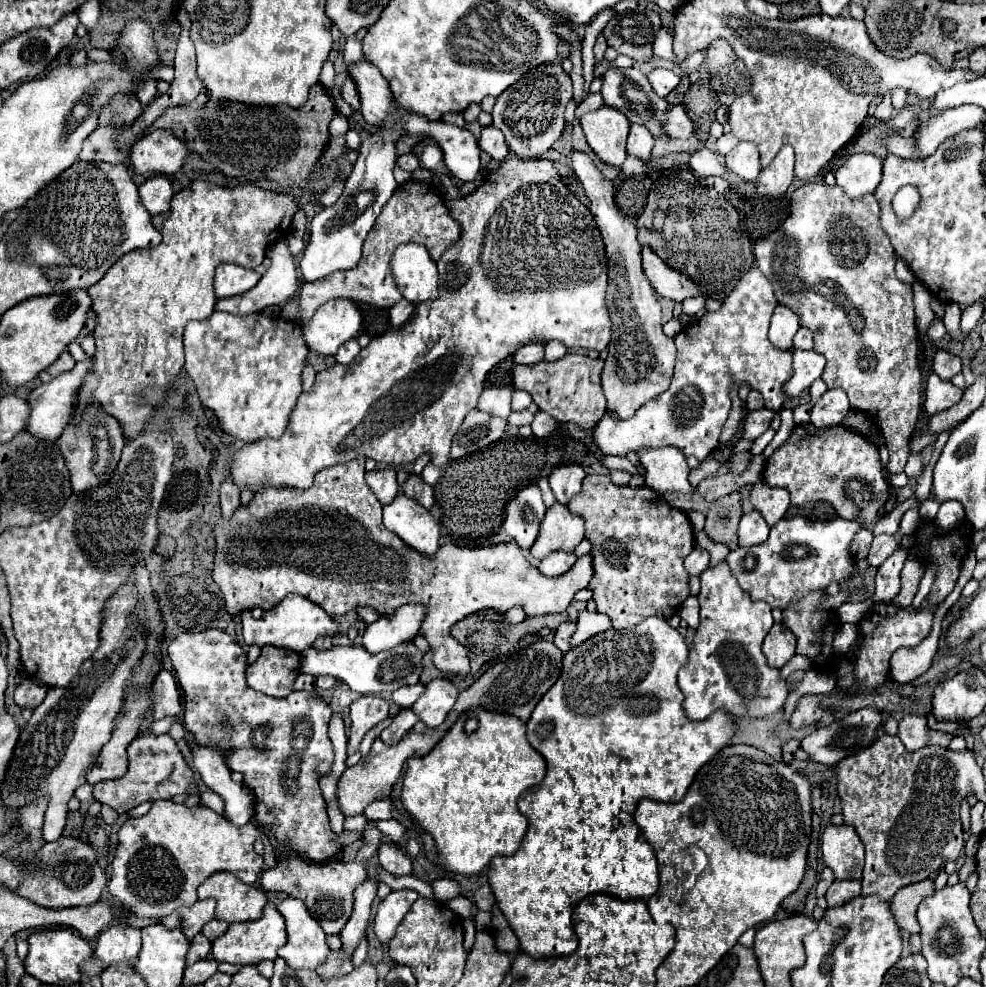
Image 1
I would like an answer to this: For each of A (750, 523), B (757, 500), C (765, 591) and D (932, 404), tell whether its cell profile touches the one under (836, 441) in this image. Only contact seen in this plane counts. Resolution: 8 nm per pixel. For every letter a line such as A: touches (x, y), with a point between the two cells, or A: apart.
A: apart
B: touches (778, 487)
C: touches (850, 519)
D: apart

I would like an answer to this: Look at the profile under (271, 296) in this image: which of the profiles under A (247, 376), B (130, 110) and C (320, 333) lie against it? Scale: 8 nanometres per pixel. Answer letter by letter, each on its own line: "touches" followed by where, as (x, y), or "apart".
A: touches (237, 314)
B: apart
C: apart

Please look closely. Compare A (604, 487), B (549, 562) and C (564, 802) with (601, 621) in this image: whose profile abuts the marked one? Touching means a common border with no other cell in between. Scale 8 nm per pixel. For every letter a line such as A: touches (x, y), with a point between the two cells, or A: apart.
A: touches (606, 615)
B: apart
C: touches (592, 636)

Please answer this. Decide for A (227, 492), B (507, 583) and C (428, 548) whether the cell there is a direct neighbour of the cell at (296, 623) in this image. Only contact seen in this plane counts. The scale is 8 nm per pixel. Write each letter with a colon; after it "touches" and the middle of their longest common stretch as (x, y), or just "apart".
A: apart
B: touches (306, 598)
C: apart

